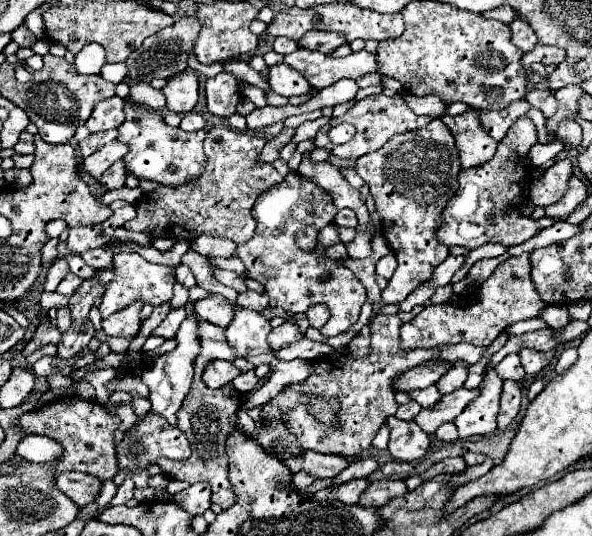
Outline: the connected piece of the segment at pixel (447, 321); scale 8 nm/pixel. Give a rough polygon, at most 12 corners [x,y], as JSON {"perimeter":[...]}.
{"perimeter":[[529,253],[503,261],[479,301],[427,305],[403,349],[487,347],[547,307]]}

